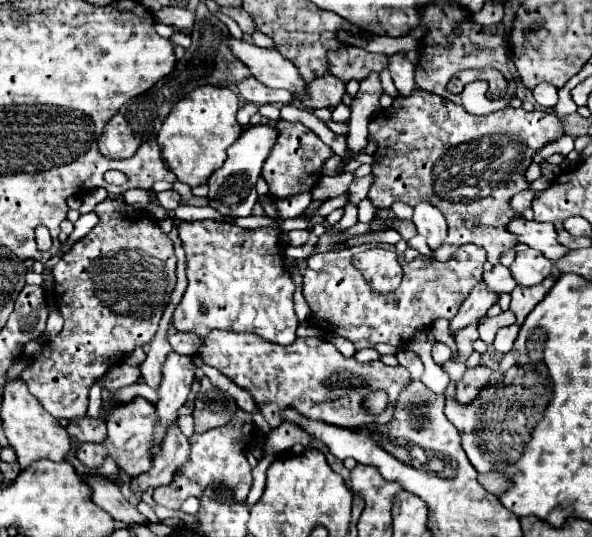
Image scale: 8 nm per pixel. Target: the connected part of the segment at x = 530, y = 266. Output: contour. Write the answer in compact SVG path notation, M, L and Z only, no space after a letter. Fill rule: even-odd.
M520 250L516 252L516 260L512 262L510 270L520 286L536 286L544 278L552 274L552 262L540 254L540 250Z

